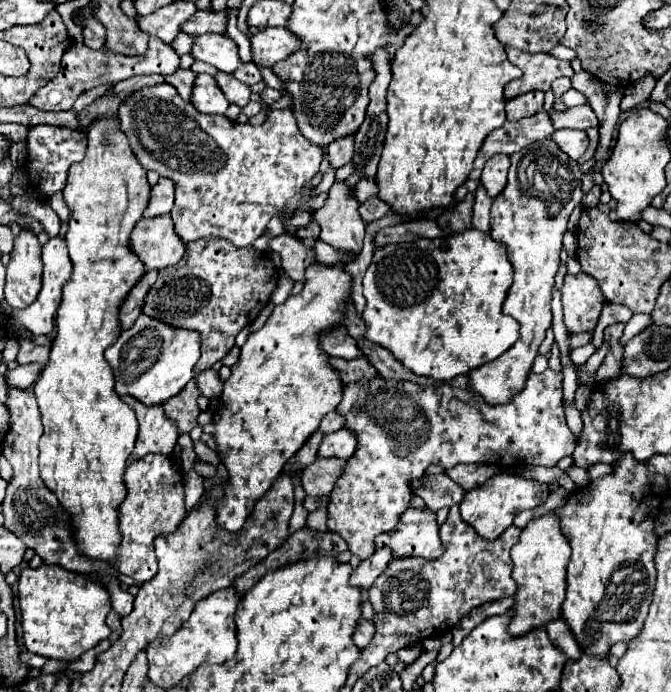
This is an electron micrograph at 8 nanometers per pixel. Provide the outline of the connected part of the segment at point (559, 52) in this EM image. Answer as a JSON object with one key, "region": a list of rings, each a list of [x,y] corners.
{"region":[[[558,44],[556,47],[554,47],[549,52],[549,54],[555,58],[558,58],[561,60],[567,60],[567,61],[571,61],[573,60],[573,58],[577,57],[577,54],[574,50],[566,46],[563,46],[562,44]]]}

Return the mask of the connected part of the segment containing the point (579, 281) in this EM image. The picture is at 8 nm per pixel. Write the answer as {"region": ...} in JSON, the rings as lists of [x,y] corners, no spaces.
{"region":[[[567,274],[561,290],[563,298],[563,322],[571,334],[593,332],[601,306],[603,292],[599,284],[587,274]]]}

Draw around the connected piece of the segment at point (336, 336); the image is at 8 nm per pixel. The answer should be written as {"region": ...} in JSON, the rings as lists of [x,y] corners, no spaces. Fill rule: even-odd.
{"region":[[[341,324],[331,328],[331,332],[325,332],[319,340],[319,346],[329,356],[339,356],[339,358],[347,358],[347,360],[361,358],[361,350],[357,348],[357,342],[347,334],[345,326],[341,326]]]}

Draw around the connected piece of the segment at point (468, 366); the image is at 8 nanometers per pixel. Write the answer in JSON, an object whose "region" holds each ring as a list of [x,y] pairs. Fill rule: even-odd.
{"region":[[[475,228],[465,230],[463,234],[451,236],[451,238],[435,238],[435,240],[415,240],[415,242],[405,242],[405,244],[389,244],[385,248],[375,250],[373,260],[363,276],[363,296],[367,300],[365,310],[363,310],[363,320],[365,320],[365,338],[387,348],[407,370],[411,370],[417,376],[425,376],[425,378],[433,378],[435,382],[449,382],[455,376],[461,374],[469,374],[471,370],[495,360],[497,356],[501,356],[507,348],[511,348],[511,344],[515,344],[515,340],[519,338],[519,322],[511,316],[505,316],[501,306],[503,300],[507,296],[507,290],[513,282],[513,268],[507,260],[507,248],[503,248],[503,244],[497,244],[491,240],[489,234],[479,232]]]}

